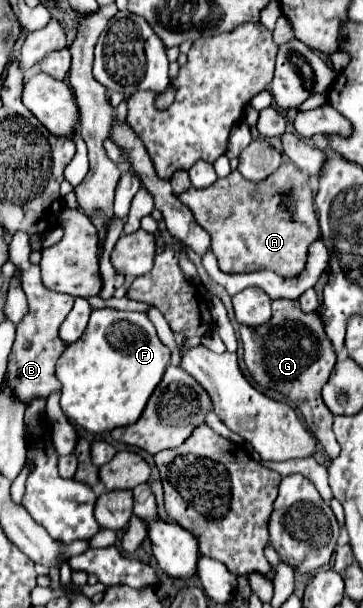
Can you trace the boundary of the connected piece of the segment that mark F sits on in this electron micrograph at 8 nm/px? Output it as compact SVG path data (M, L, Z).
M96 309L90 315L84 335L66 347L56 363L56 377L62 383L62 411L66 417L90 433L112 431L114 427L126 427L138 421L152 391L162 381L162 375L170 363L170 349L158 339L156 329L146 313L118 311L118 309Z

